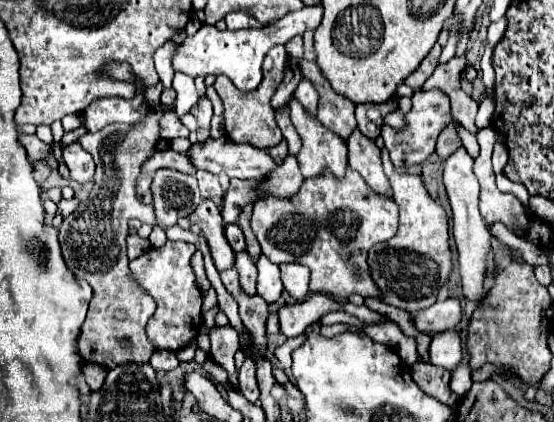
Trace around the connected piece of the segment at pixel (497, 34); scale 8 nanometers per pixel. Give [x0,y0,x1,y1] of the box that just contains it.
[488,16,508,46]

